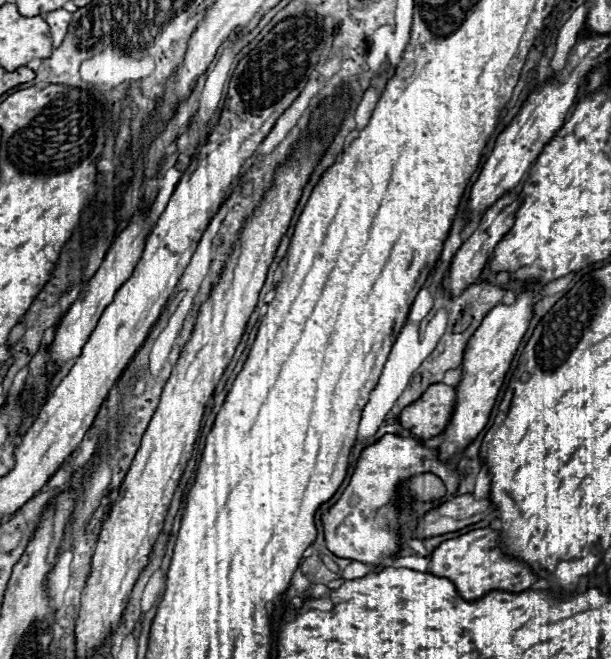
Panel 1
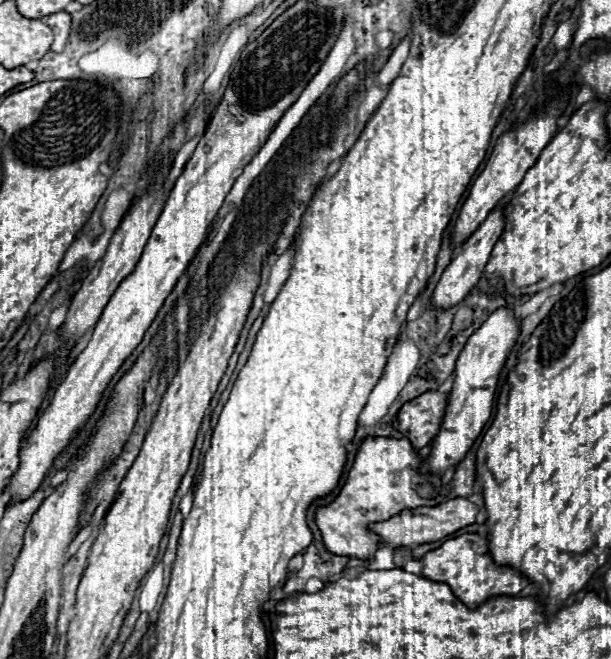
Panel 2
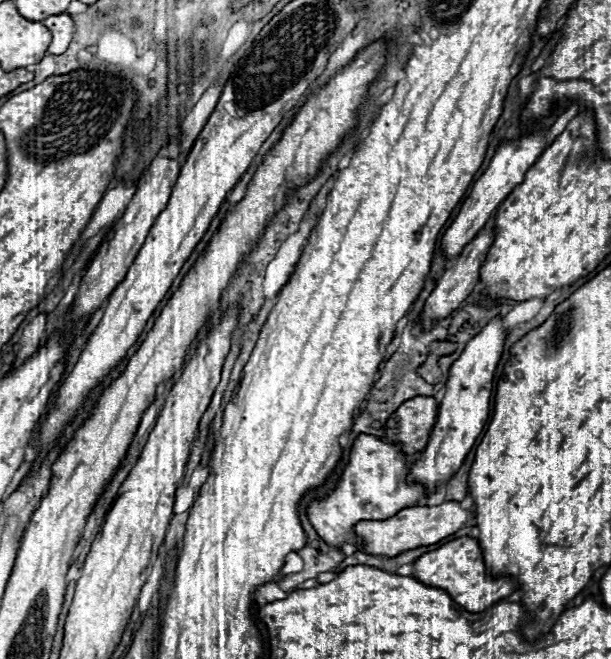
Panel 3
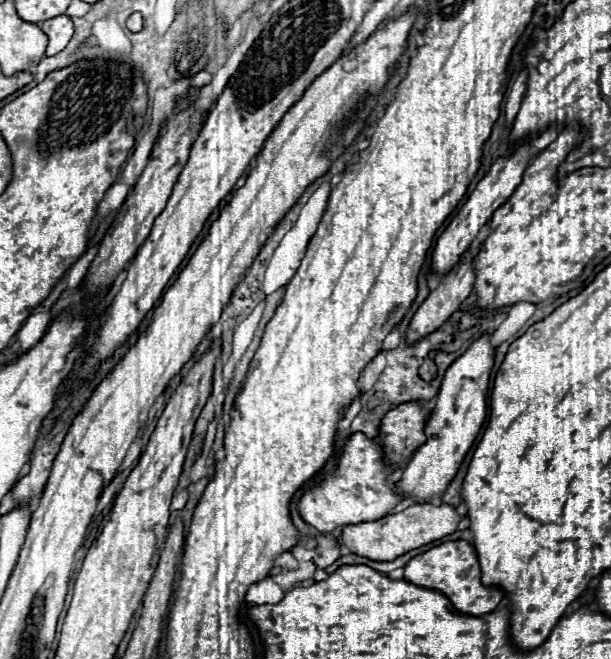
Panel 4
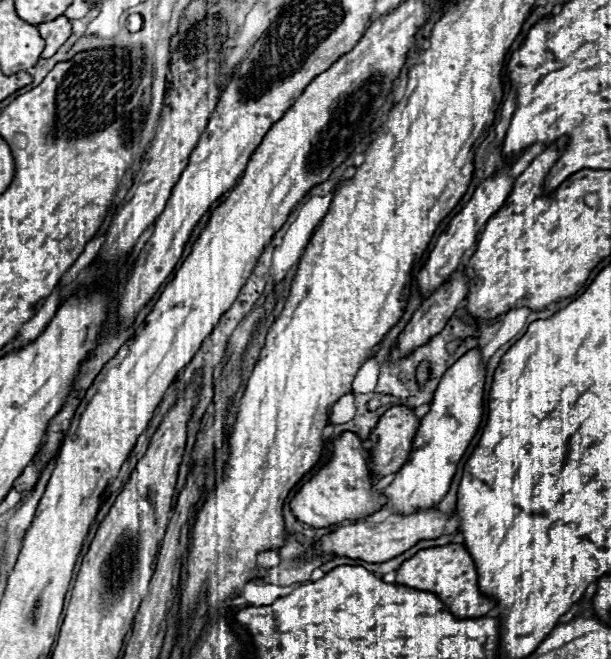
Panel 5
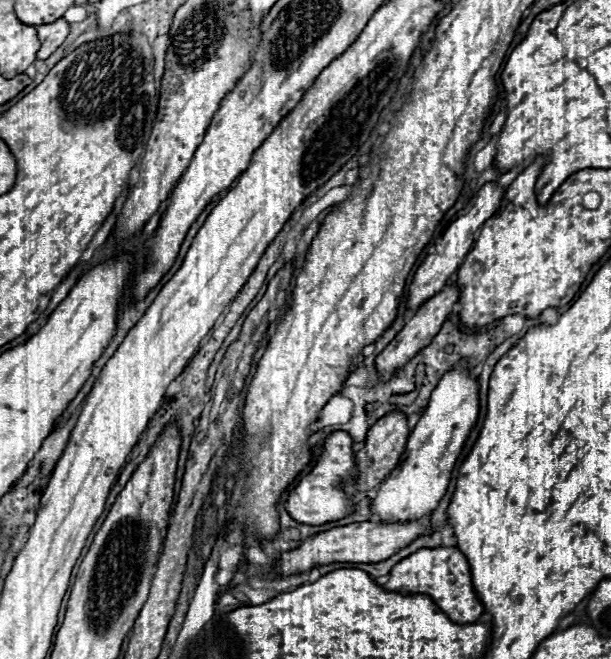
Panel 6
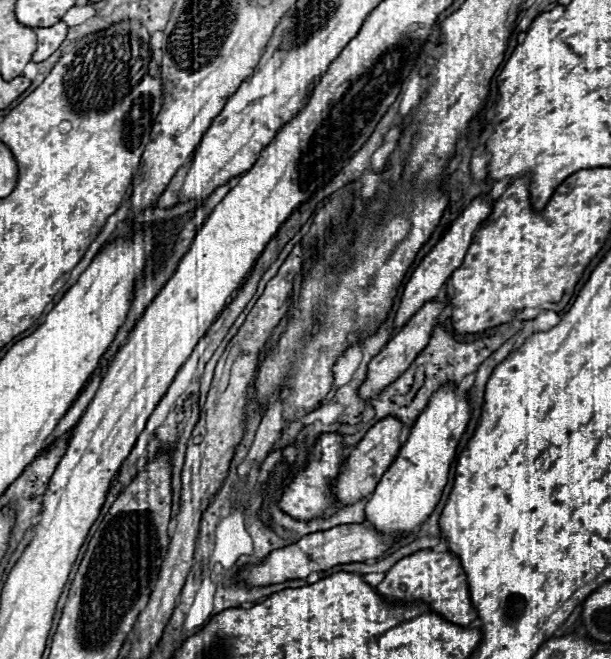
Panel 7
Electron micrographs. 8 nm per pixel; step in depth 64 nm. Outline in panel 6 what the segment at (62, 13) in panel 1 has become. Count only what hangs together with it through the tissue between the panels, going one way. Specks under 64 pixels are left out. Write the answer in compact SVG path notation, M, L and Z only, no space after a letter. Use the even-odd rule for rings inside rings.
M60 18L60 20L52 22L52 24L38 26L38 38L42 42L42 48L36 54L36 58L38 60L46 60L66 40L68 32L70 32L70 24L64 18Z

